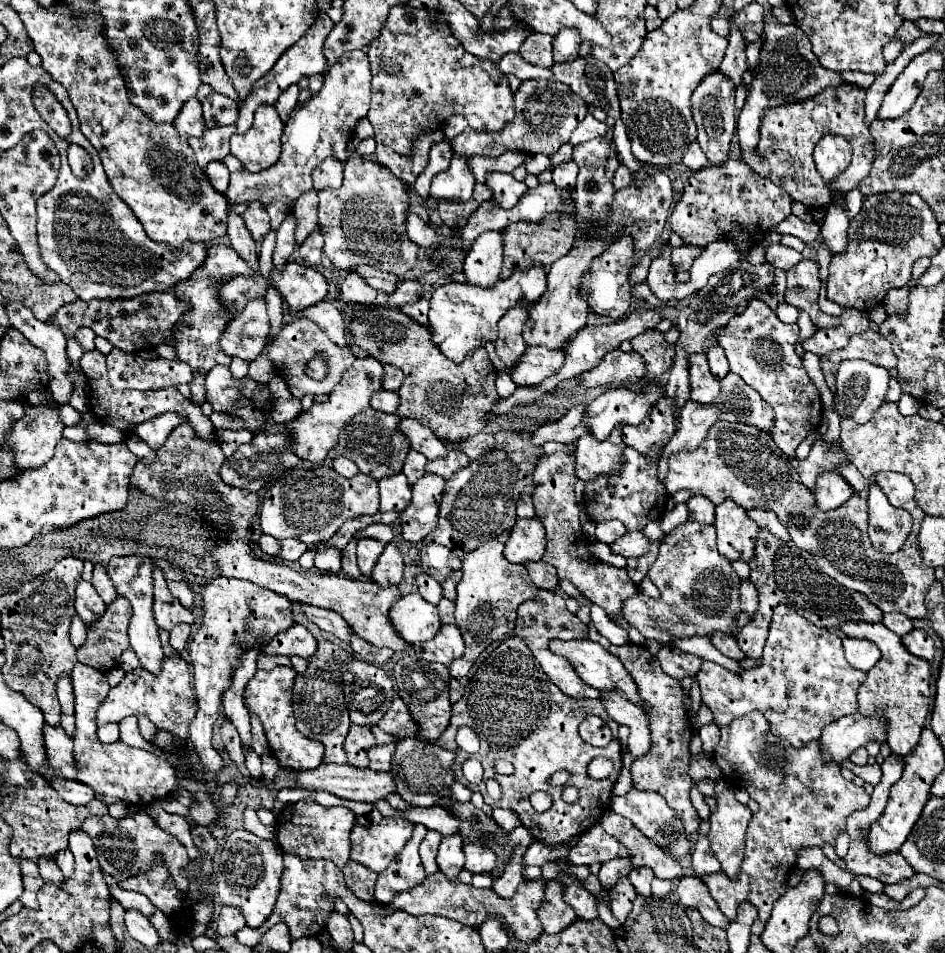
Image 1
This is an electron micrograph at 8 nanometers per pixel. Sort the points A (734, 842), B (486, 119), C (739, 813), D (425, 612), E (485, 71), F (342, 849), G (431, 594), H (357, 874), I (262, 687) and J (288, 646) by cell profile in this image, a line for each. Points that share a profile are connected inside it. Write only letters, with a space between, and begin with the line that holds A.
A C
B E
D
F
G
H
I
J

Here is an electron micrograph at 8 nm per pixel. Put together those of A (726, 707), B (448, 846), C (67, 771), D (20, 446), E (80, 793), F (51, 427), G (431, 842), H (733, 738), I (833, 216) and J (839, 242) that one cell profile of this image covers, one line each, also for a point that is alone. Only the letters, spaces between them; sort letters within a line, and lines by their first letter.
A
B
C
D F
E
G
H
I J

